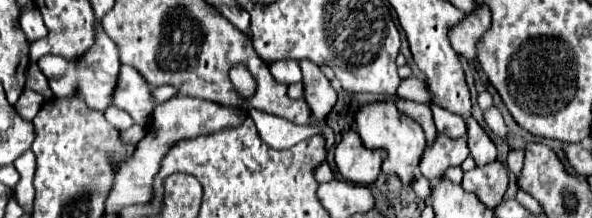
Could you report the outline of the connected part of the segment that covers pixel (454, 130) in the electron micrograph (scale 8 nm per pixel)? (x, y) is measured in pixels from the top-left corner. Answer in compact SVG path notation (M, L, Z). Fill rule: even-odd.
M430 104L438 132L450 138L466 138L466 120L454 112L448 112L436 104Z

